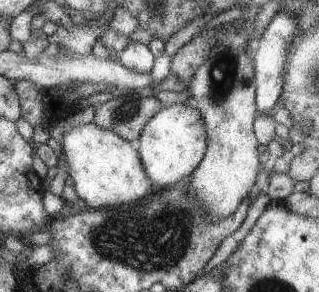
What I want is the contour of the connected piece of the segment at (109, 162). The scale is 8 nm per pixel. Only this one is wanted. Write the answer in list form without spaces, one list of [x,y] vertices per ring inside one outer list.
[[[68,123],[63,133],[61,153],[69,167],[69,183],[88,207],[118,207],[145,201],[157,191],[145,175],[134,143],[121,138],[109,129],[95,123],[74,125]]]

